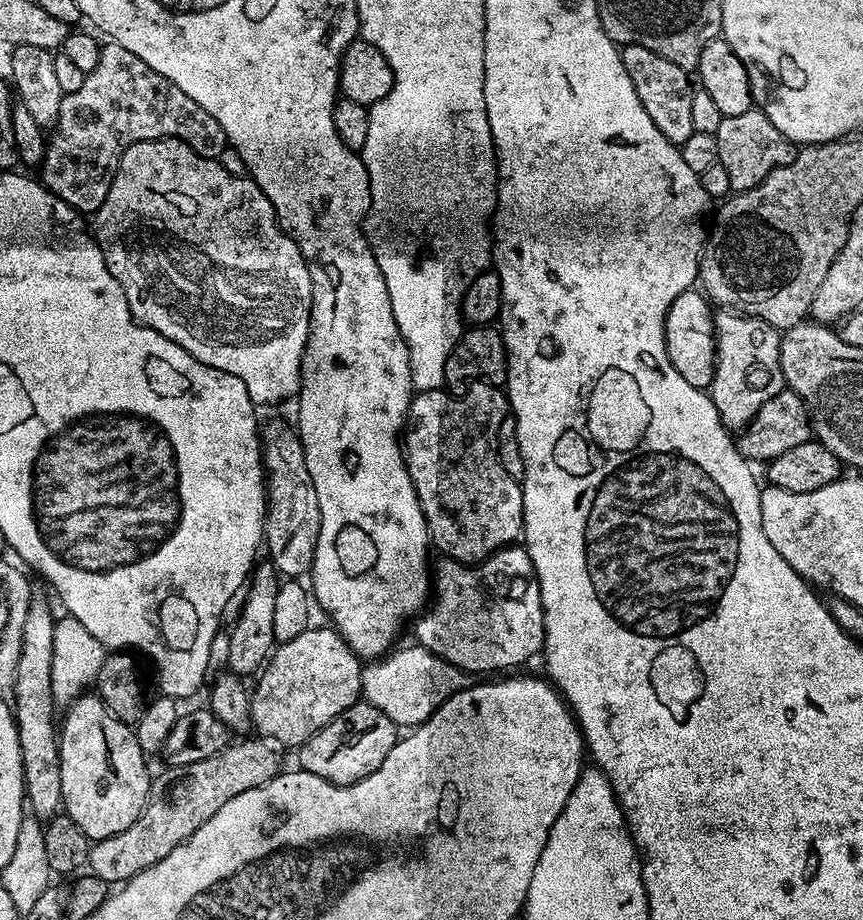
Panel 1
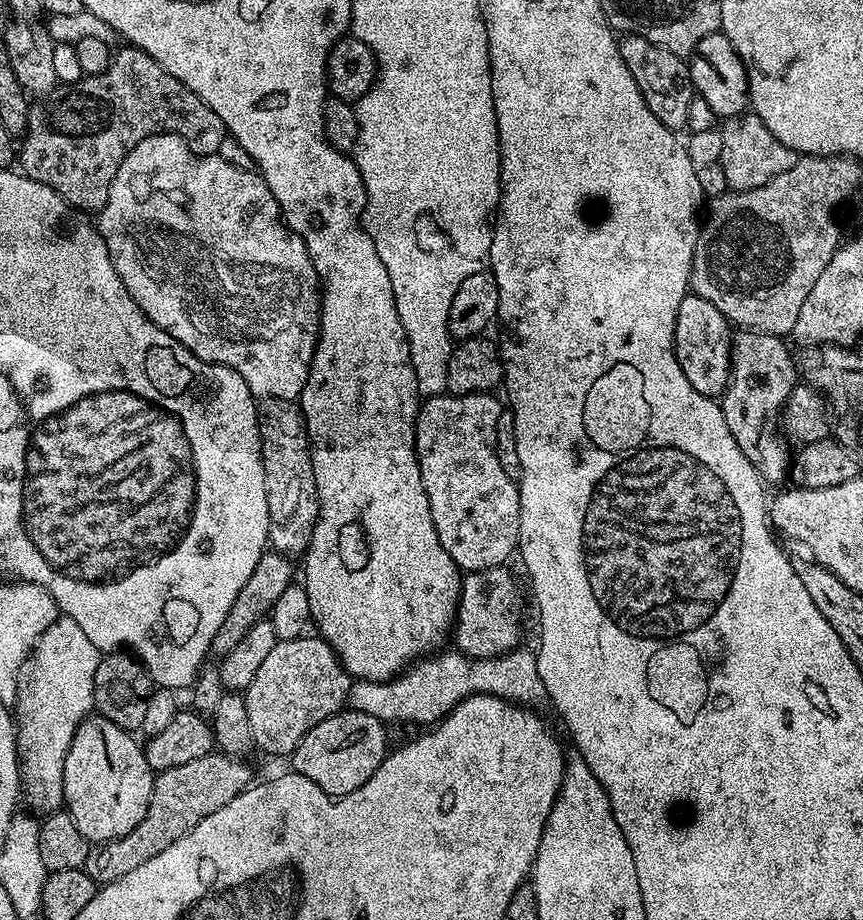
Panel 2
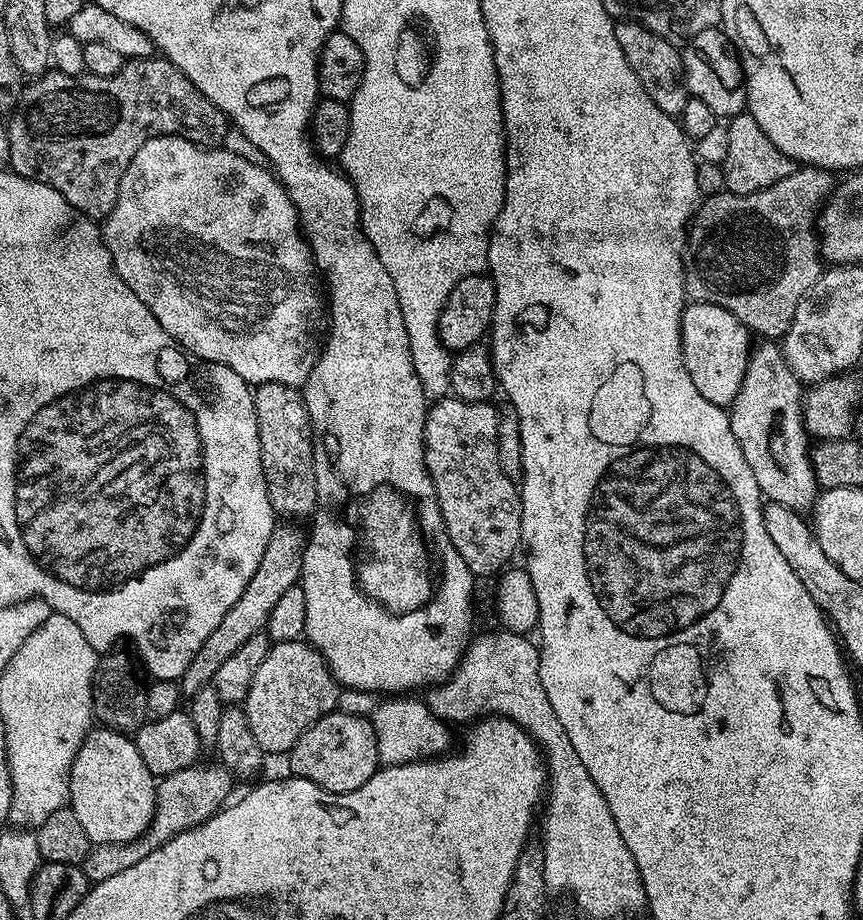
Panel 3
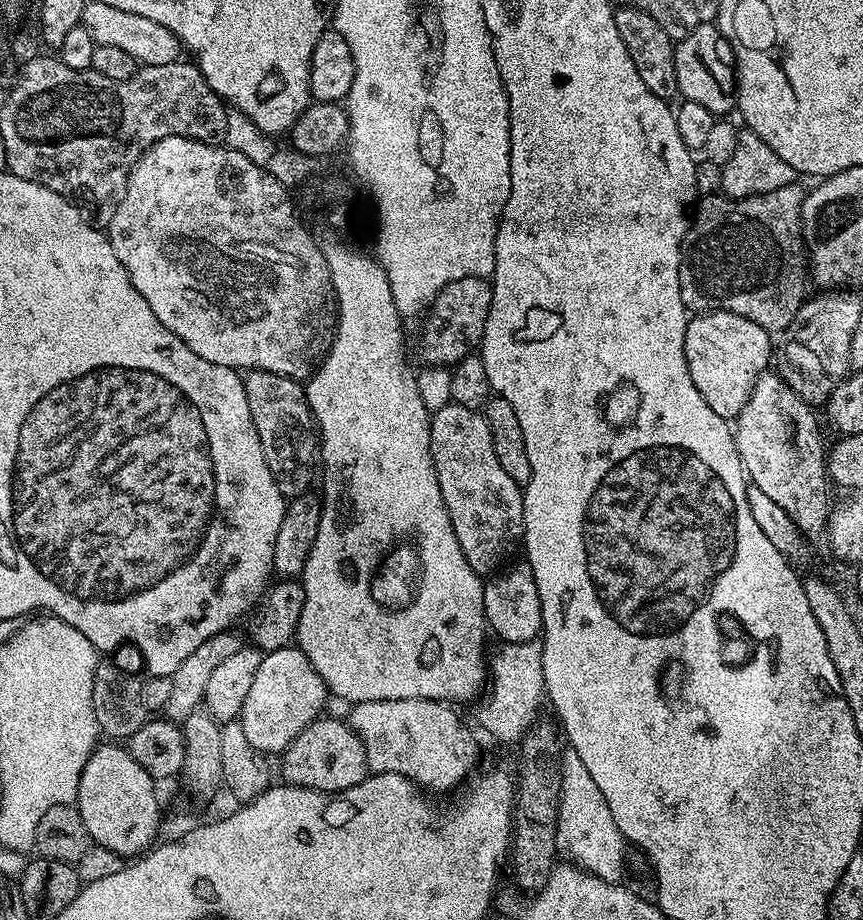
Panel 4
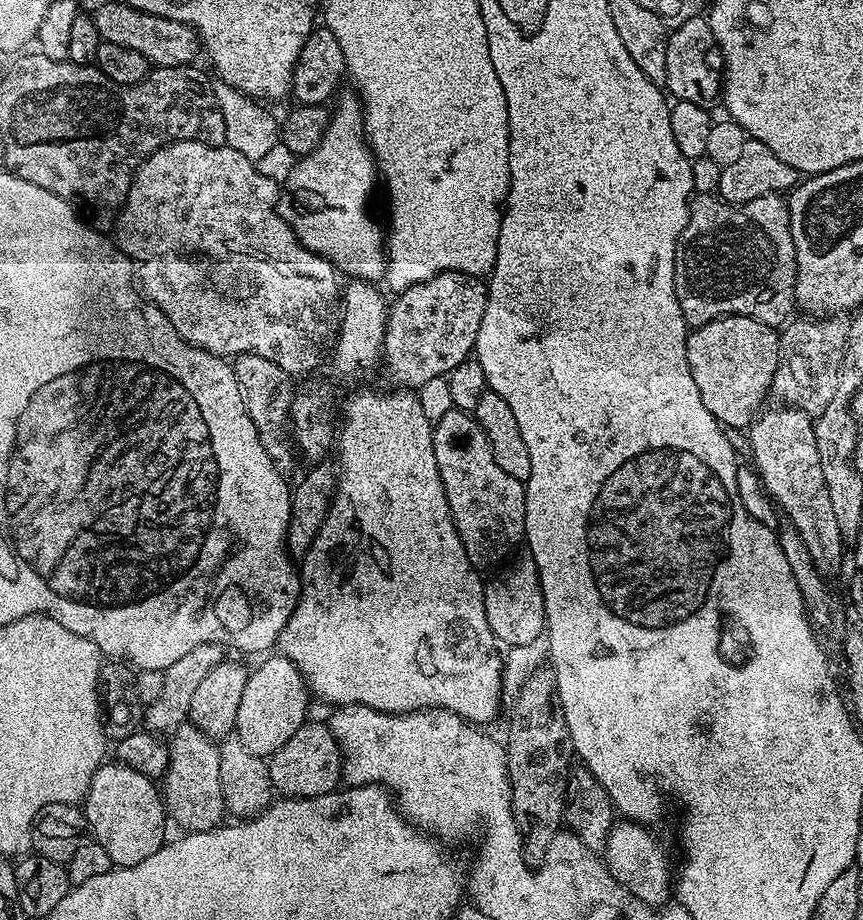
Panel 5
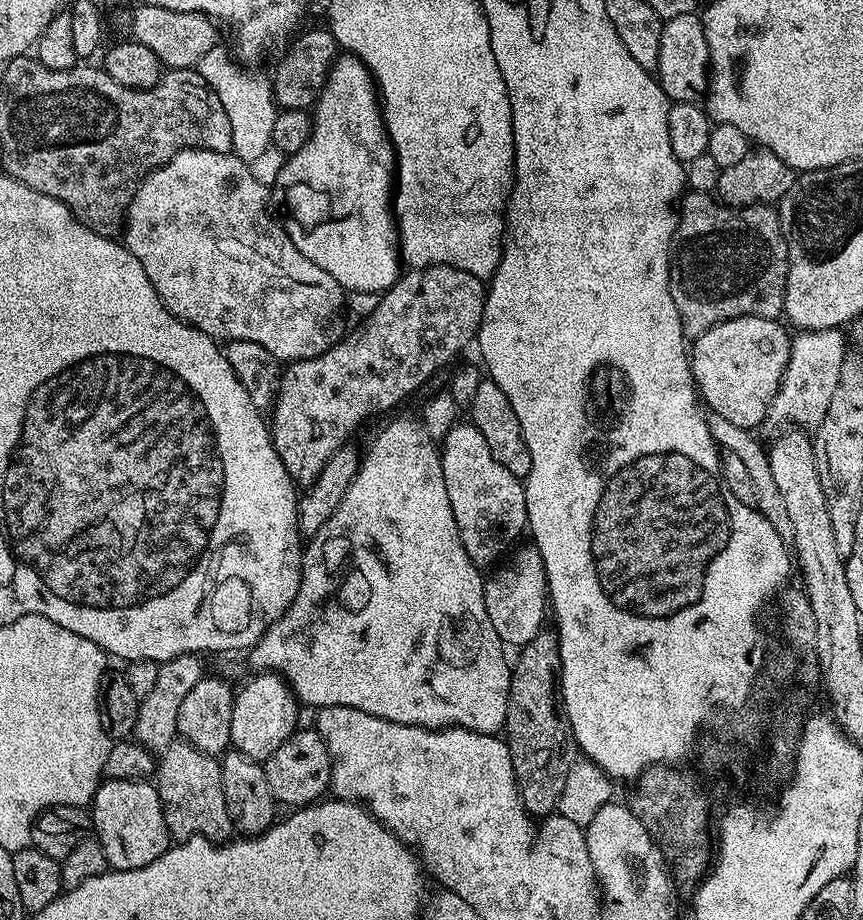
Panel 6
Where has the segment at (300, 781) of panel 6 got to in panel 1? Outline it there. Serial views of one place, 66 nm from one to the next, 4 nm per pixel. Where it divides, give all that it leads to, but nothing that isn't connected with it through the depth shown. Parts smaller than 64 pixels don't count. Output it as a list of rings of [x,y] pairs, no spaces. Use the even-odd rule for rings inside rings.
[[[357,702],[350,710],[342,710],[334,722],[322,726],[306,742],[300,745],[299,767],[310,774],[318,774],[318,778],[326,778],[331,784],[353,784],[378,770],[382,762],[386,762],[386,754],[394,750],[398,739],[398,729],[378,706],[370,706]]]

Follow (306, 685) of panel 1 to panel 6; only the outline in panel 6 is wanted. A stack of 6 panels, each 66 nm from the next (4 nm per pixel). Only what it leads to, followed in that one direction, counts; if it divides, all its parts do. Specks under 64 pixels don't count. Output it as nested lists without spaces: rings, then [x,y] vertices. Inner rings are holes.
[[[261,671],[256,674],[253,680],[248,680],[244,684],[244,689],[235,693],[236,701],[234,702],[234,718],[230,718],[230,738],[232,739],[231,747],[237,752],[246,754],[250,758],[258,761],[267,760],[286,738],[290,738],[292,732],[298,728],[298,701],[292,694],[288,683],[284,681],[283,676],[275,672]]]

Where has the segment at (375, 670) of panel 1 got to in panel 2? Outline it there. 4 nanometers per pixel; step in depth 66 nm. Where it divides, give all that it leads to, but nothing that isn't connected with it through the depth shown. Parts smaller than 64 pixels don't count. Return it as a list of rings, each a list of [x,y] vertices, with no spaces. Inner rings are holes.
[[[517,646],[500,656],[481,660],[473,660],[459,650],[448,651],[409,664],[391,680],[353,679],[348,691],[347,707],[385,722],[401,720],[404,724],[432,726],[443,720],[450,710],[454,710],[458,702],[471,696],[497,696],[533,710],[539,709],[539,704],[548,700],[546,686],[542,686],[542,678],[538,674],[535,651],[527,652],[524,646]]]

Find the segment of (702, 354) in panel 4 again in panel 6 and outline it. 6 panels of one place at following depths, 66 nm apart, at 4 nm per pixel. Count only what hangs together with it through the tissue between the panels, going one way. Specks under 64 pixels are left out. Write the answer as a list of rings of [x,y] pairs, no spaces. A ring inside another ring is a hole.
[[[739,316],[721,324],[715,324],[710,330],[706,330],[691,341],[692,379],[696,382],[699,399],[705,405],[708,403],[707,407],[711,411],[722,414],[722,418],[734,422],[734,426],[752,430],[755,429],[755,424],[765,423],[774,394],[780,389],[782,374],[786,370],[792,345],[789,329],[780,323],[779,319],[767,320],[757,316]]]

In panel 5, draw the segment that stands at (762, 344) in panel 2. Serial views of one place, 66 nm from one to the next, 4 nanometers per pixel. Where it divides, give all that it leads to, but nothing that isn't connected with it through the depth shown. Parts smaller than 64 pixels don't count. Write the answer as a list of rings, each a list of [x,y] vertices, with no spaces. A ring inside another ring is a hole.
[[[775,406],[767,412],[761,411],[752,421],[746,432],[746,444],[752,447],[752,460],[760,483],[764,491],[774,501],[777,509],[796,527],[798,534],[802,534],[802,542],[806,542],[806,550],[814,560],[814,566],[823,574],[836,572],[840,563],[845,563],[846,541],[838,530],[838,517],[834,515],[834,506],[830,503],[830,490],[826,486],[826,478],[822,478],[822,458],[818,458],[818,442],[814,442],[814,420],[802,410],[787,406]]]

